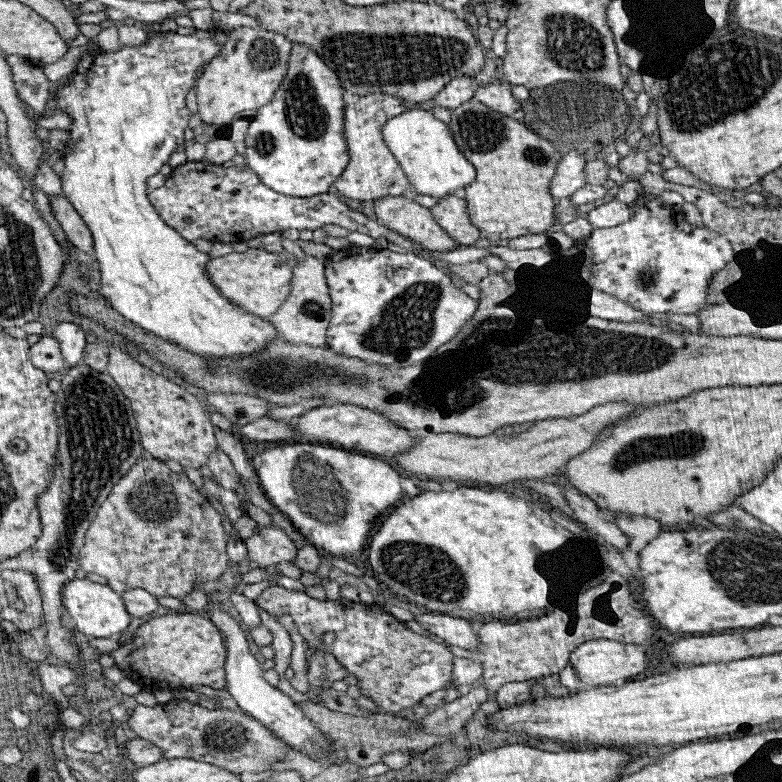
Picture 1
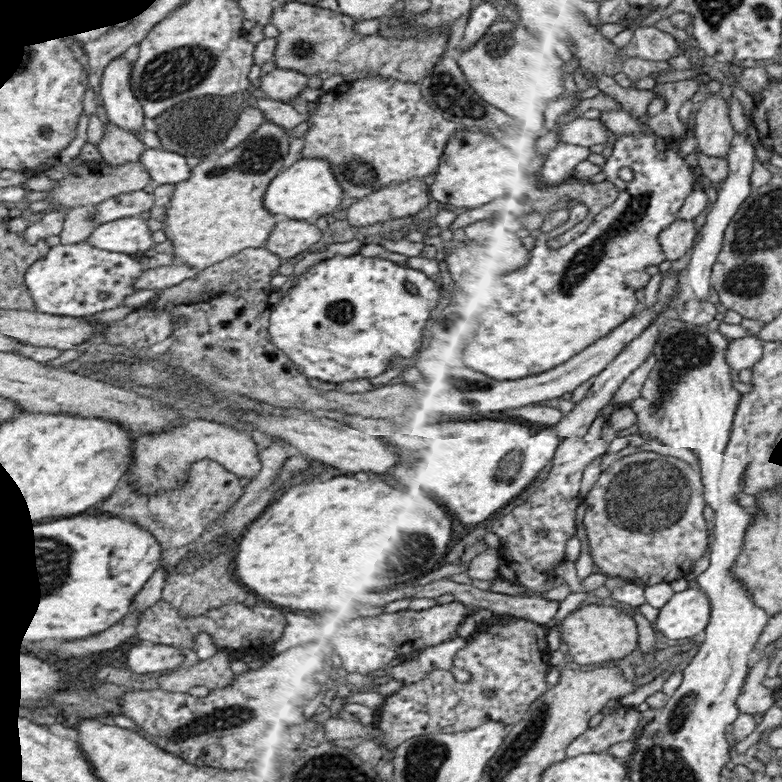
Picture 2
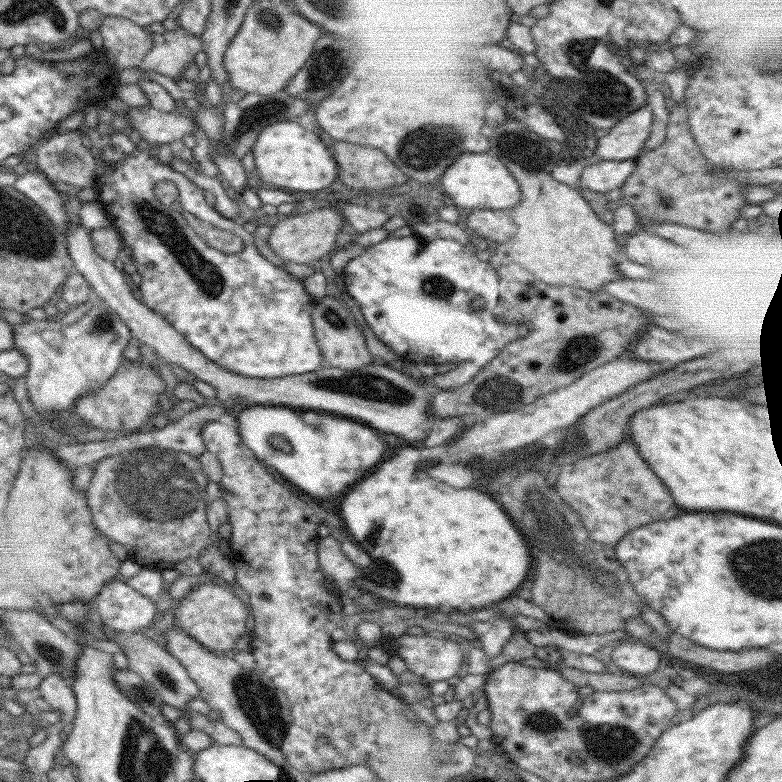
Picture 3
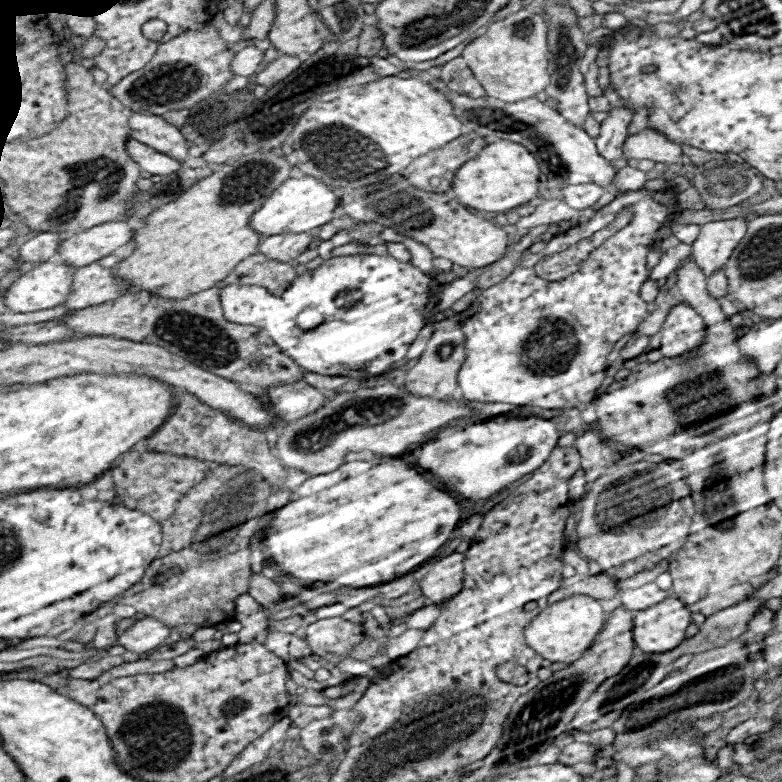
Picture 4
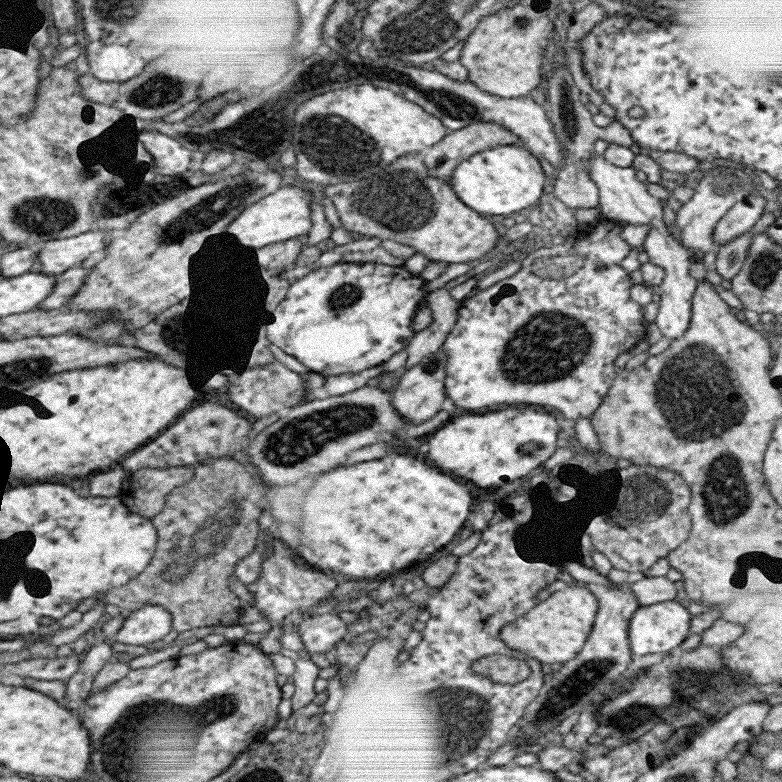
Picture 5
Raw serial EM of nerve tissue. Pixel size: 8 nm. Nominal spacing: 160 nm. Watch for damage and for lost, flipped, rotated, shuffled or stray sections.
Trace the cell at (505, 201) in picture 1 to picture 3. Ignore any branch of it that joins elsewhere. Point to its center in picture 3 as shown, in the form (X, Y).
(552, 231)

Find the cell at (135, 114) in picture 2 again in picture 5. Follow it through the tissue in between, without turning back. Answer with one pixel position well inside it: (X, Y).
(170, 156)

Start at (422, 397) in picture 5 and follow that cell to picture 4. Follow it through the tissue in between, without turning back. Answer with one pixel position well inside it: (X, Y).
(435, 375)

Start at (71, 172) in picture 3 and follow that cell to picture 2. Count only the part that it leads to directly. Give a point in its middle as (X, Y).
(711, 127)

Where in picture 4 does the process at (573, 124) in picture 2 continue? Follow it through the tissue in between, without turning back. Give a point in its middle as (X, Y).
(648, 144)

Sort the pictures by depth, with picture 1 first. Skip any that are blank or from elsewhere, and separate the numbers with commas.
1, 2, 3, 4, 5

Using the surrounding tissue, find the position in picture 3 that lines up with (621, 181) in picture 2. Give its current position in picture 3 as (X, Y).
(156, 175)

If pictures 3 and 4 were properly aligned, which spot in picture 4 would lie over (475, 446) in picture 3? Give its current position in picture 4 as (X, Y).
(299, 431)

